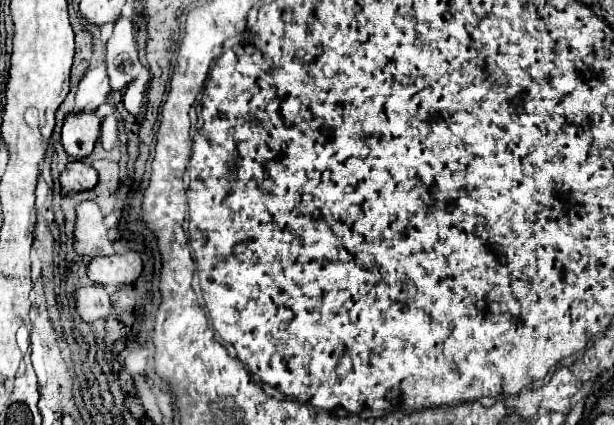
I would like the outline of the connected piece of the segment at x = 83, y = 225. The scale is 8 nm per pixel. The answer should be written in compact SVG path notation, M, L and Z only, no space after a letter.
M81 202L75 208L77 222L73 232L73 246L79 256L111 256L113 242L107 238L107 228L103 224L103 214L95 202Z

